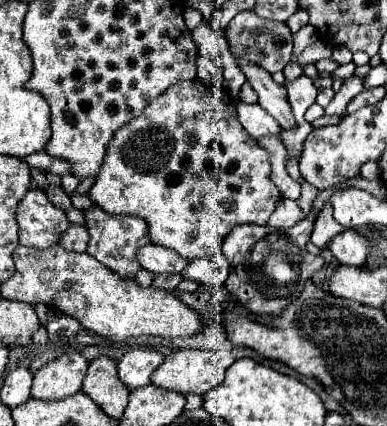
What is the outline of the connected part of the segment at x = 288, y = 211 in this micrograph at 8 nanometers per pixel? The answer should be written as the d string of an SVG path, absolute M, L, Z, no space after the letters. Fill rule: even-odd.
M282 199L278 203L278 209L272 213L270 221L266 223L266 227L272 229L284 229L284 227L292 227L300 221L300 209L296 205L296 201L292 199Z

